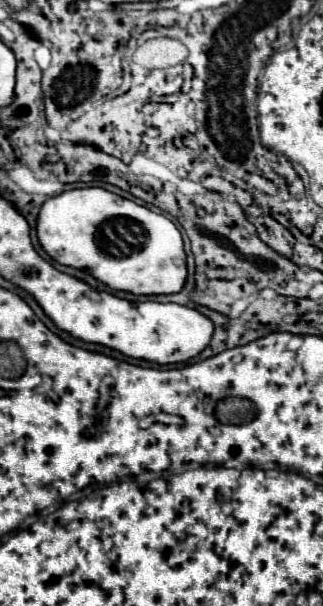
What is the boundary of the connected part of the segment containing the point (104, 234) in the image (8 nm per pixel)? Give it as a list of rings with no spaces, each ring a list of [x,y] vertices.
[[[76,188],[48,198],[40,208],[36,232],[52,260],[88,270],[112,290],[136,296],[174,294],[186,282],[186,254],[178,228],[166,216],[104,188]]]

